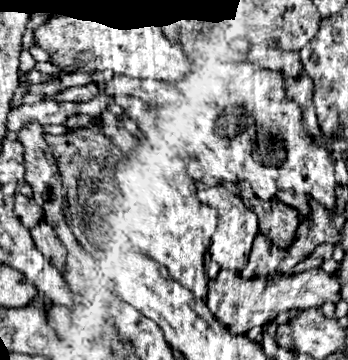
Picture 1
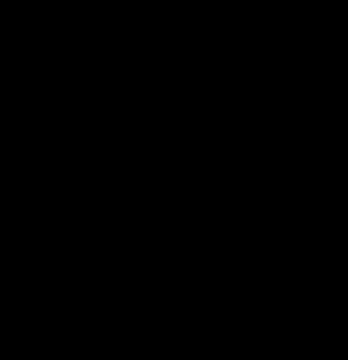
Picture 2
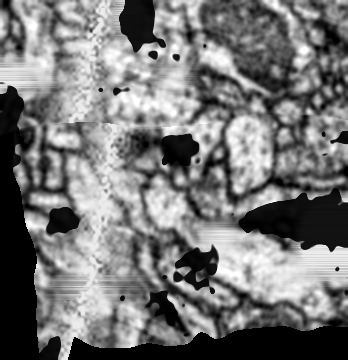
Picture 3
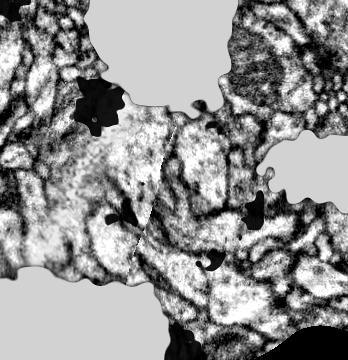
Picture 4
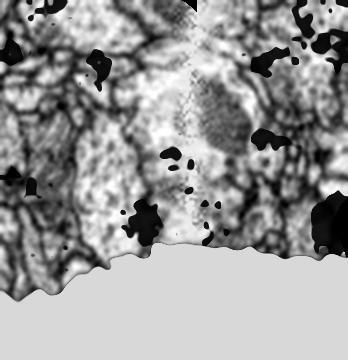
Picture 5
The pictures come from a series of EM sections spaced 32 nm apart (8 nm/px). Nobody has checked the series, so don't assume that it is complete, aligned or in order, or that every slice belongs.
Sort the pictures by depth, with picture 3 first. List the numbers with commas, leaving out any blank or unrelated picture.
3, 4, 5, 1

